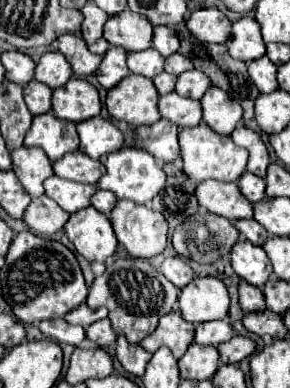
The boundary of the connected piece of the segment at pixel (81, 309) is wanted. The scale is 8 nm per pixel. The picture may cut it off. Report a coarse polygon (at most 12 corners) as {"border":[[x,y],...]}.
{"border":[[80,304],[64,318],[70,324],[88,328],[106,318],[106,308],[92,310]]}

